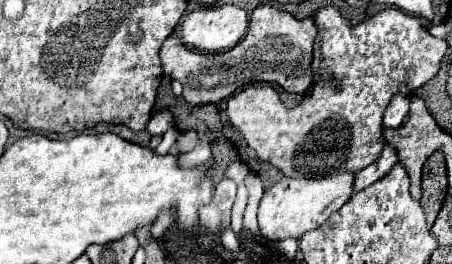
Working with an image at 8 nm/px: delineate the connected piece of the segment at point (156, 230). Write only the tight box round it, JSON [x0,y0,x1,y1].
[150,209,176,239]

